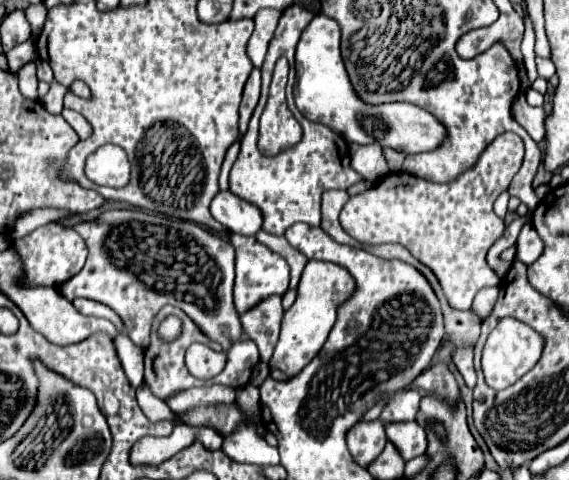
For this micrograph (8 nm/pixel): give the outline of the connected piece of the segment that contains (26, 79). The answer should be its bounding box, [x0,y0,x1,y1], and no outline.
[17,61,37,99]

